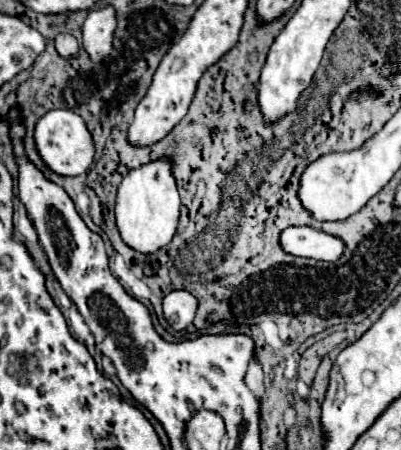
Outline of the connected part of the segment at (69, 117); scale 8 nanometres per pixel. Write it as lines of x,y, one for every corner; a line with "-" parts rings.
50,110
38,122
34,130
36,149
50,170
60,176
80,176
88,170
94,158
94,144
90,132
86,132
84,120
72,110

